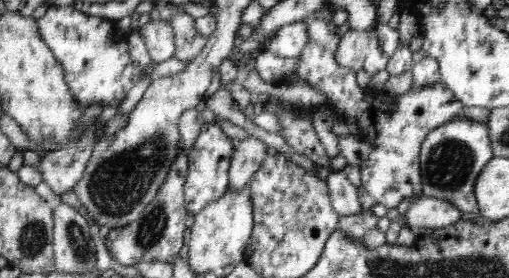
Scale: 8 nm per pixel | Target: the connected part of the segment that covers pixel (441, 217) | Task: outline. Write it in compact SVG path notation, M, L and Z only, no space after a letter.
M422 197L412 203L406 213L406 220L397 218L402 227L441 229L455 225L463 219L463 214L448 201Z

